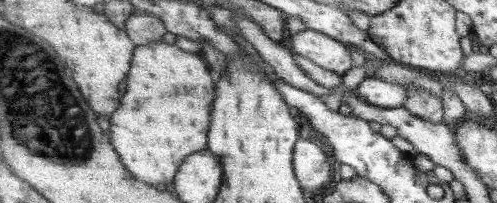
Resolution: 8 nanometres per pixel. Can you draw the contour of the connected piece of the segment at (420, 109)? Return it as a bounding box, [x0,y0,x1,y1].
[405,85,446,124]

